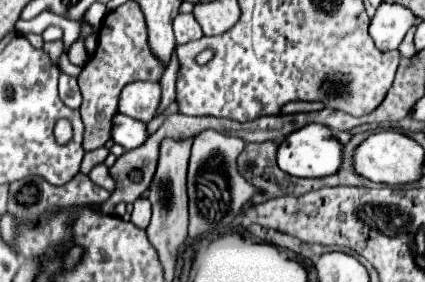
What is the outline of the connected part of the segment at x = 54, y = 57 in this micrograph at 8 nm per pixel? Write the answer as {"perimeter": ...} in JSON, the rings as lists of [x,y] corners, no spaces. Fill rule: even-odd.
{"perimeter":[[[54,40],[54,42],[44,42],[44,46],[42,46],[46,52],[48,52],[48,56],[50,56],[50,60],[60,68],[60,58],[62,58],[62,54],[64,54],[64,40]]]}

